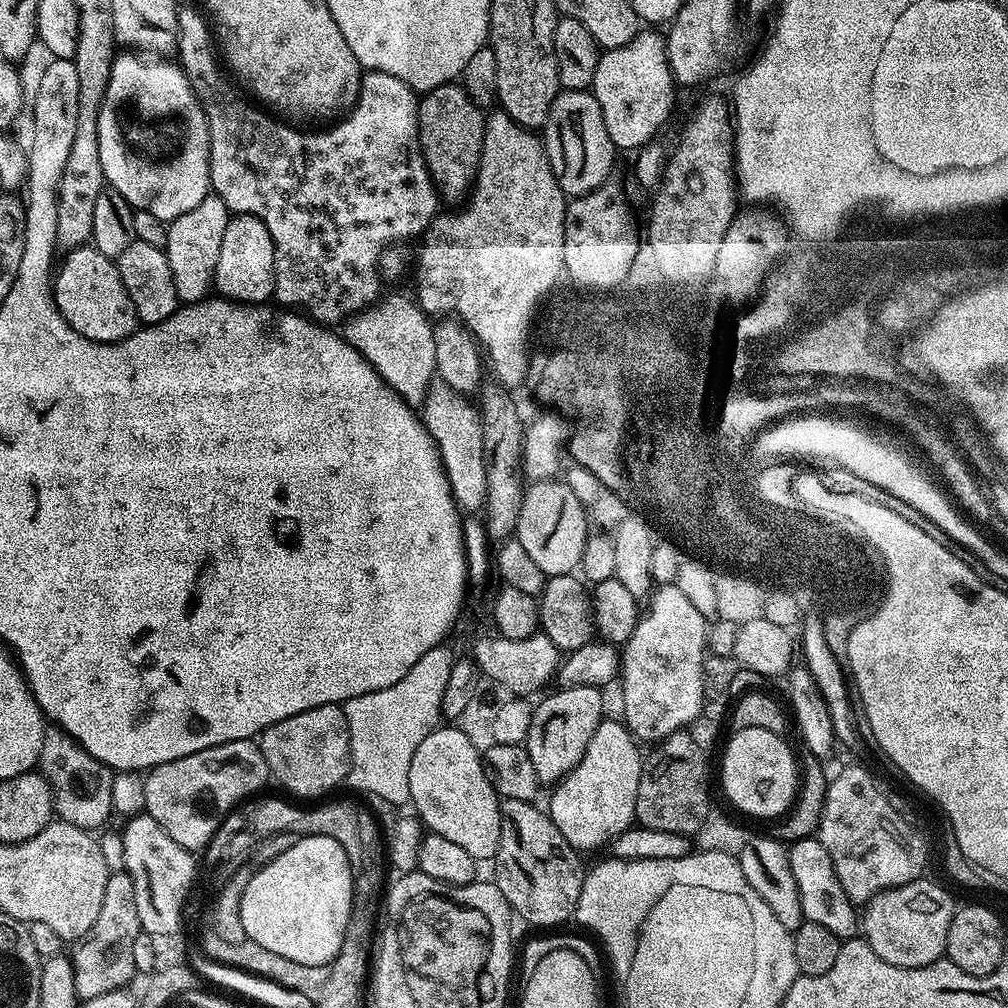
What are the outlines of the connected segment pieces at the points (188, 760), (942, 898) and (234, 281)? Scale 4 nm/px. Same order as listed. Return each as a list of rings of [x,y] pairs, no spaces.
[[[252,740],[226,742],[151,769],[144,776],[143,811],[153,816],[178,846],[204,850],[225,817],[241,802],[255,797],[255,792],[269,780],[266,758],[262,758],[259,747]]]
[[[928,879],[887,888],[868,901],[862,912],[862,936],[878,958],[894,966],[921,968],[945,955],[946,934],[958,904],[942,885]]]
[[[241,212],[229,219],[226,234],[222,234],[214,288],[223,297],[241,304],[263,304],[273,299],[276,290],[274,242],[270,238],[270,230],[266,230],[257,216]]]

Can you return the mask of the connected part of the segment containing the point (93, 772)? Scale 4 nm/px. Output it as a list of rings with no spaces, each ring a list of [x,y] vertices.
[[[51,727],[44,734],[42,754],[38,765],[48,785],[52,788],[54,812],[65,824],[85,830],[96,830],[114,812],[111,798],[113,769],[94,758],[59,727]]]

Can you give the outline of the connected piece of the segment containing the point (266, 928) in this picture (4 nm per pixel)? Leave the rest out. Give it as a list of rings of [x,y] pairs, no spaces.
[[[302,836],[301,841],[295,843],[280,854],[272,861],[264,865],[256,871],[253,871],[248,877],[248,885],[242,888],[241,896],[241,922],[244,927],[245,937],[259,948],[280,955],[282,958],[290,959],[293,962],[304,963],[306,966],[318,966],[319,964],[331,964],[340,952],[340,947],[344,941],[346,934],[346,926],[348,919],[352,913],[352,881],[354,879],[354,864],[346,854],[346,850],[342,850],[342,846],[338,846],[338,842],[334,842],[334,838],[326,838],[325,836]]]

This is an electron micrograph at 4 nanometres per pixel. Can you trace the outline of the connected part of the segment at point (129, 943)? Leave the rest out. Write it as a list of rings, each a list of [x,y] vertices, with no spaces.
[[[123,870],[109,871],[106,882],[106,894],[102,894],[102,910],[98,910],[98,918],[94,918],[94,926],[75,945],[76,953],[70,959],[74,970],[74,990],[81,1001],[98,998],[107,992],[115,992],[128,986],[132,976],[137,975],[134,966],[134,938],[142,931],[138,922],[138,902],[134,902],[134,882],[130,874]]]

